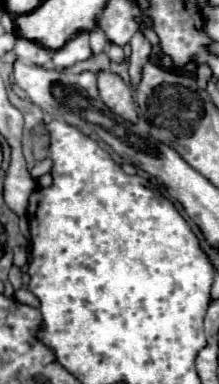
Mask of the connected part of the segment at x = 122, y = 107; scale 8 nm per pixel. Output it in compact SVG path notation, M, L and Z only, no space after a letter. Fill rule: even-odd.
M98 72L98 90L100 90L100 100L110 110L114 110L114 114L126 118L128 122L138 122L132 90L118 74Z

